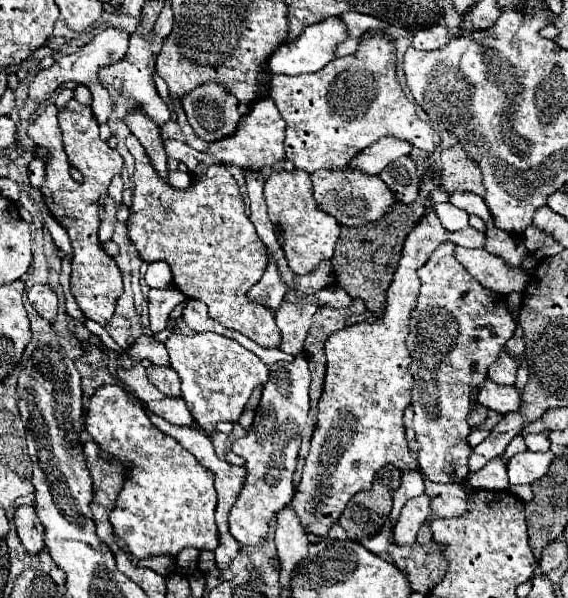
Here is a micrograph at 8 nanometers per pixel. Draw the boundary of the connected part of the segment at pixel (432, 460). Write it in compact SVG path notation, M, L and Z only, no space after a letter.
M445 241L439 245L439 249L433 251L429 261L417 271L421 289L417 297L417 307L411 313L409 323L409 337L407 337L407 349L411 355L409 371L413 375L413 429L415 439L419 443L419 465L421 471L427 475L433 483L461 483L469 475L467 459L471 455L471 447L467 445L465 437L469 435L471 427L467 425L467 413L469 413L469 395L475 387L479 387L487 379L487 367L495 363L499 357L499 351L505 347L505 343L513 337L515 331L515 319L511 317L505 295L497 295L495 291L487 291L455 257L453 257L453 243Z

